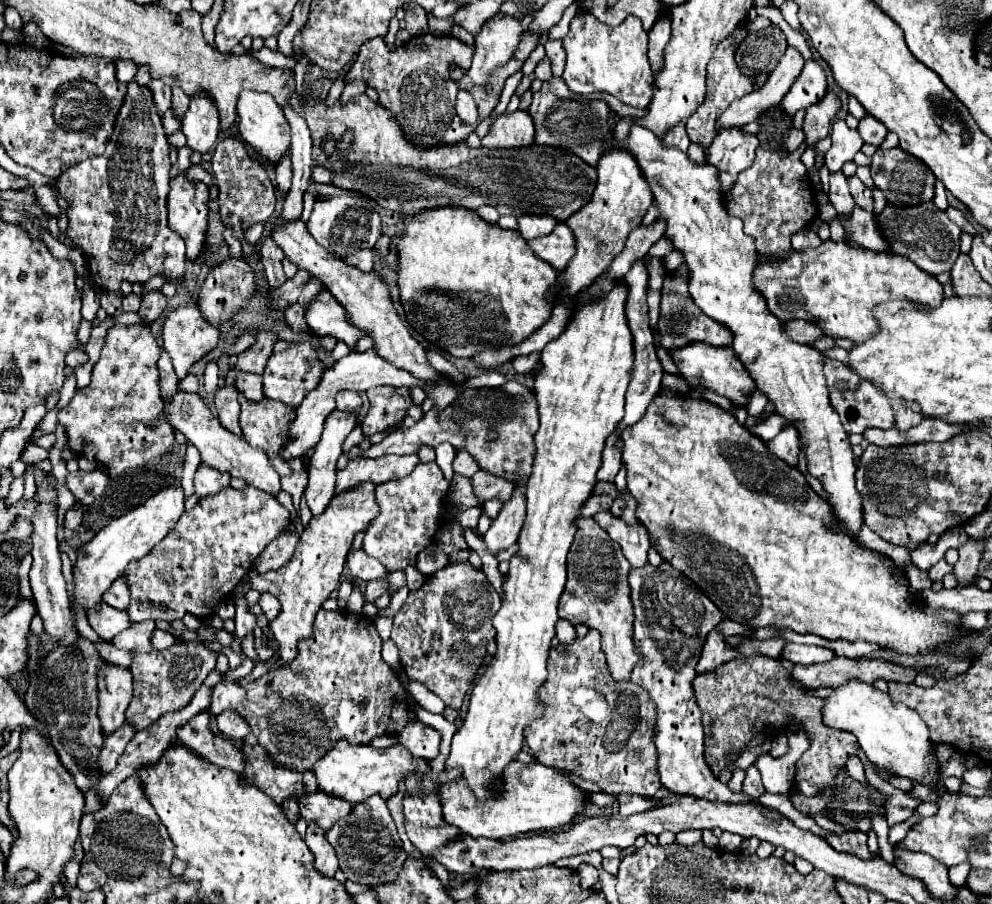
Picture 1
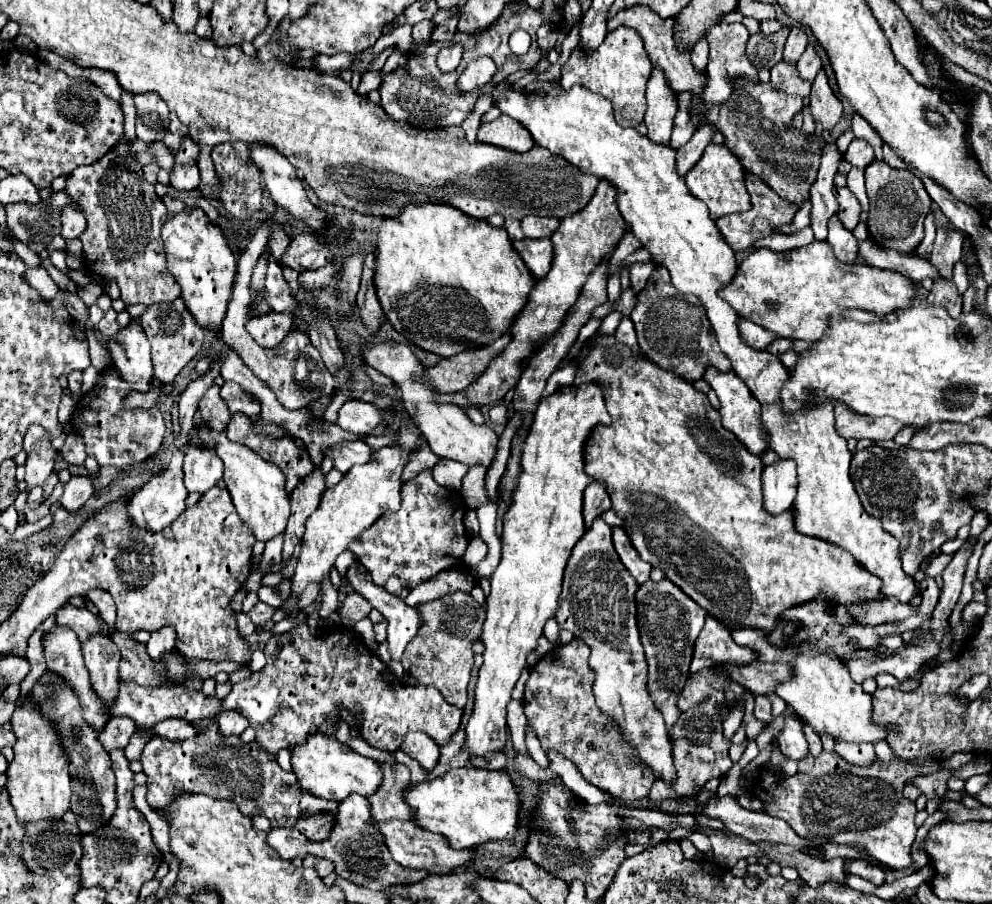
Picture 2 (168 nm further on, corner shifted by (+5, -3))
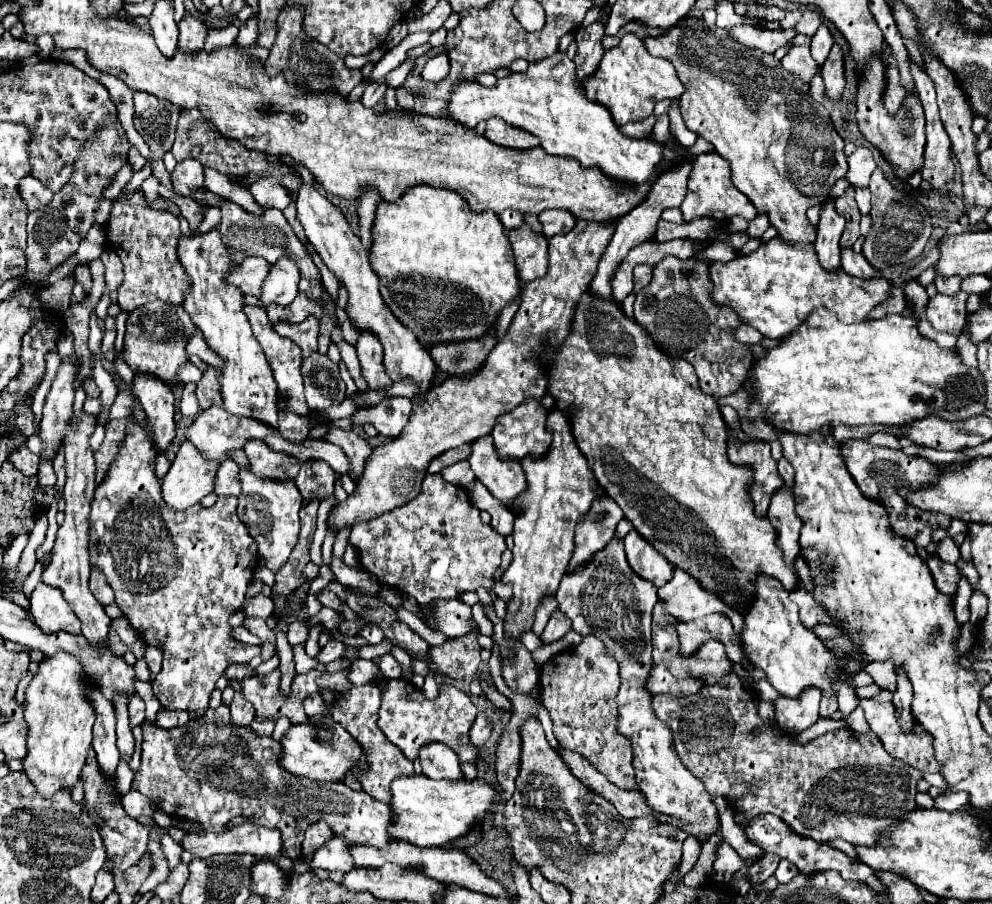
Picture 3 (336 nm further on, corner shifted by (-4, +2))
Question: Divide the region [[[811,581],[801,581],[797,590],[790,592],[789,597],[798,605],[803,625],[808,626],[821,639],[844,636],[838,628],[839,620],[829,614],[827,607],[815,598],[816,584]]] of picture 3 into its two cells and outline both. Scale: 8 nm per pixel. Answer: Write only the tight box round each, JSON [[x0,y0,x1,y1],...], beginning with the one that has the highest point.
[[789,581,839,628],[810,625,844,639]]

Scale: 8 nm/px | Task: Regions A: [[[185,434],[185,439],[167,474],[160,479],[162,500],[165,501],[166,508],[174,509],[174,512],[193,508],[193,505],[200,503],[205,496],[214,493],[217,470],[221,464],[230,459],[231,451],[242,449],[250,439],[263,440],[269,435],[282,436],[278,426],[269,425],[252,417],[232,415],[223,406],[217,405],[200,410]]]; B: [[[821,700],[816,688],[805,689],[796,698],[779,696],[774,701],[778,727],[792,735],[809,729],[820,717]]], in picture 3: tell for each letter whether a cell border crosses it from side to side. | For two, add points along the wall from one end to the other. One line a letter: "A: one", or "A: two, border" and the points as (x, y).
A: two, border (185, 439), (208, 460), (213, 460), (219, 466)
B: one

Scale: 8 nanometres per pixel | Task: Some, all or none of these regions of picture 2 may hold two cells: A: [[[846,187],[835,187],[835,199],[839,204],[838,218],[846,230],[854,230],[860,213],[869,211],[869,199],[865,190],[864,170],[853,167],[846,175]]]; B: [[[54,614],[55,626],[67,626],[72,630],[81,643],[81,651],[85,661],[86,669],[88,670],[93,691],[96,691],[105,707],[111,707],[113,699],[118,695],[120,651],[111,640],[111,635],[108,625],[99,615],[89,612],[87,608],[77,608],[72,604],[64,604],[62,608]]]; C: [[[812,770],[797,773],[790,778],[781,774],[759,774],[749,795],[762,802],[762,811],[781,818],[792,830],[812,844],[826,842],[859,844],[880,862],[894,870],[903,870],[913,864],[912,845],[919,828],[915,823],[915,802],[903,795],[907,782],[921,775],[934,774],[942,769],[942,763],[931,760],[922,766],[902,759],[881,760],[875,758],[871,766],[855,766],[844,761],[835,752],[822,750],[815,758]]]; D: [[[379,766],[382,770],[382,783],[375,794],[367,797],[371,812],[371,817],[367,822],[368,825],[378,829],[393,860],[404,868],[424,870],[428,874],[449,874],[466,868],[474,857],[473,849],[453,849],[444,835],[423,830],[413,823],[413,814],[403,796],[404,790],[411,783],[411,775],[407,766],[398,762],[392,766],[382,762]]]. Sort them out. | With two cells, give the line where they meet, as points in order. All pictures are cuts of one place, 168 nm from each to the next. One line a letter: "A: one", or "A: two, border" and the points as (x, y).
A: two, border (846, 186), (857, 199), (863, 211)
B: two, border (109, 635), (95, 632), (81, 643)
C: one
D: two, border (370, 817), (374, 817), (377, 820), (397, 818), (411, 821)

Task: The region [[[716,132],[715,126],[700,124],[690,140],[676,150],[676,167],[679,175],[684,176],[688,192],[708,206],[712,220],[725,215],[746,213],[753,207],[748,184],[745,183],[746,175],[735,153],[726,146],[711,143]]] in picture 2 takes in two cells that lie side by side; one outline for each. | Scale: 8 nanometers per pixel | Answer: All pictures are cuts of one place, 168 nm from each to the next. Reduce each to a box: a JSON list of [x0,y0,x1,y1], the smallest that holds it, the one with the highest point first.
[[676,124,716,176],[684,143,752,220]]

